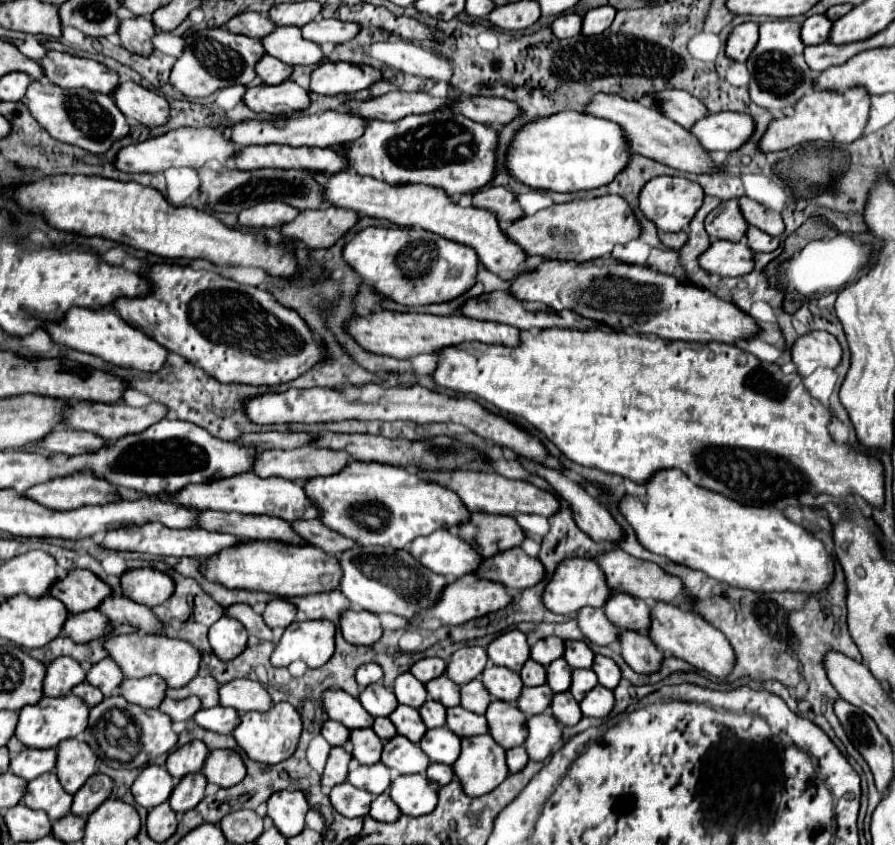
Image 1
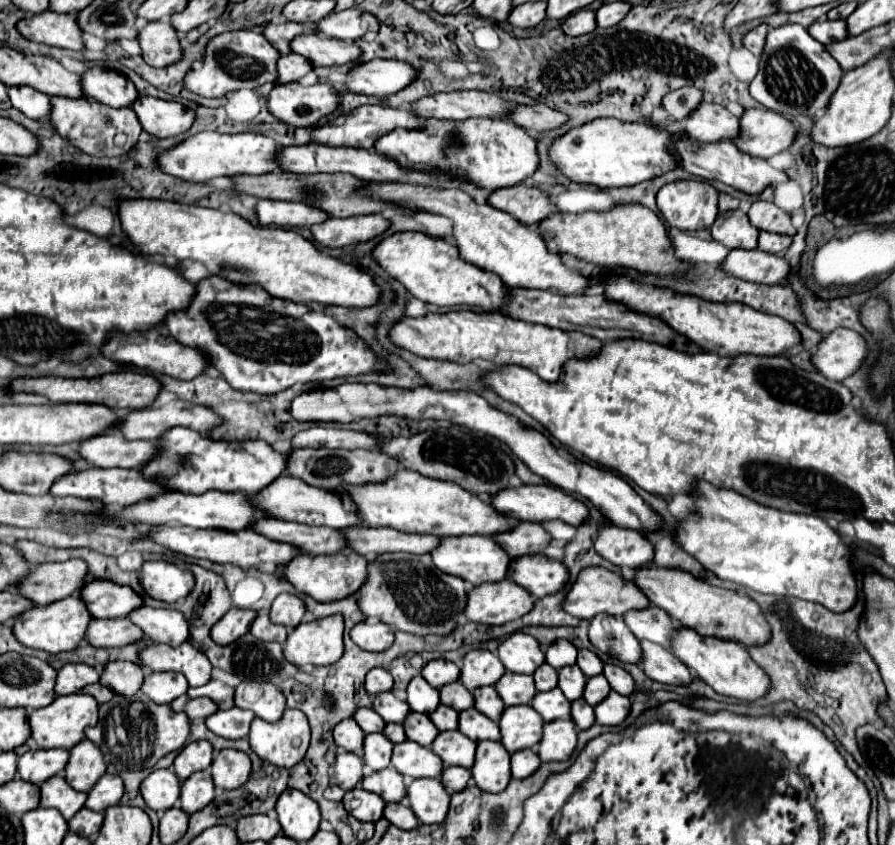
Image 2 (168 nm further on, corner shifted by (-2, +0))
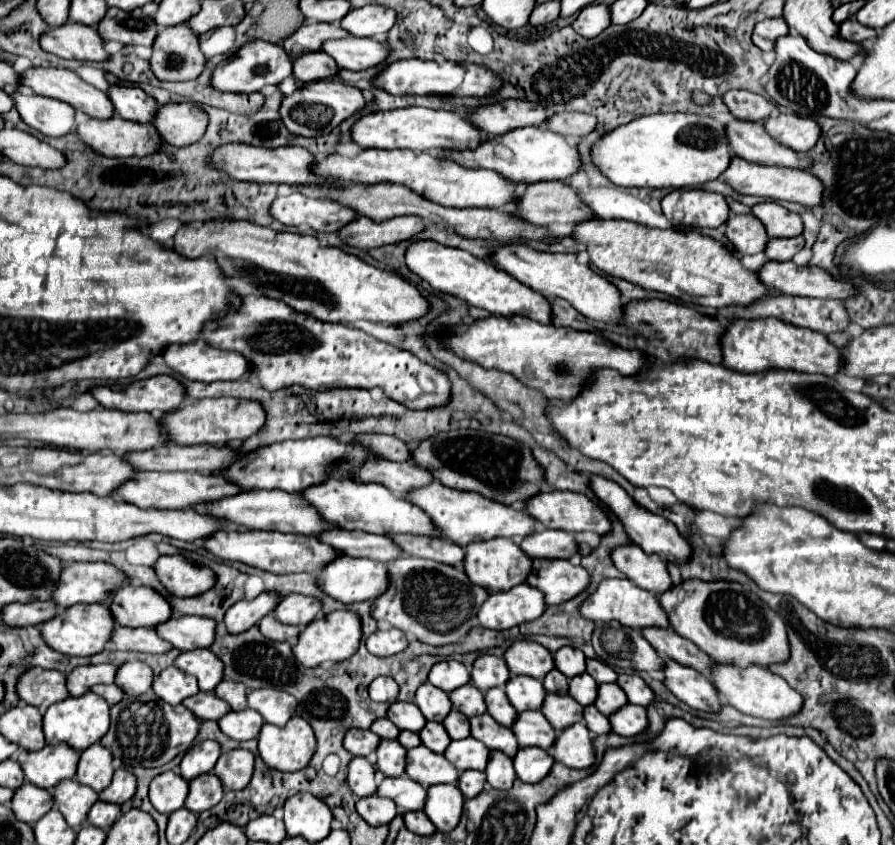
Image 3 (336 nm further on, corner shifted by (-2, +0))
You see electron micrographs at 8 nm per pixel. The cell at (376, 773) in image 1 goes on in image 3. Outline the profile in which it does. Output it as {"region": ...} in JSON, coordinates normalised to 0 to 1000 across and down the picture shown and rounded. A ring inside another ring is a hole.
{"region":[[[446,918],[446,921],[430,921],[423,928],[421,940],[428,944],[437,944],[444,951],[446,963],[453,963],[459,959],[475,956],[477,933],[473,933],[468,925],[464,925],[455,918]]]}

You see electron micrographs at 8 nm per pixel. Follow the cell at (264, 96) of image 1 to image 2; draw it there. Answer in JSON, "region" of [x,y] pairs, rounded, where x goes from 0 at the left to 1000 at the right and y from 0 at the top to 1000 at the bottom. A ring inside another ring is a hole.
{"region":[[[323,97],[318,102],[305,102],[298,116],[298,130],[318,147],[343,151],[372,133],[377,121],[377,109],[365,99],[339,102]]]}

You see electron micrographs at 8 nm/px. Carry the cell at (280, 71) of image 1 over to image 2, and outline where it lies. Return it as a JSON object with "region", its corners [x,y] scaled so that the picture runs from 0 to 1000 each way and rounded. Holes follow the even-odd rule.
{"region":[[[318,64],[309,73],[309,97],[321,99],[321,97],[336,95],[347,80],[350,76],[343,69],[334,64]]]}

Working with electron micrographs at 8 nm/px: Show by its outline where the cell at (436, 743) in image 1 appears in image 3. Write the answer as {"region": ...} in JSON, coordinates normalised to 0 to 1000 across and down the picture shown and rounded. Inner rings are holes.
{"region":[[[520,873],[520,876],[506,876],[502,880],[502,885],[497,888],[497,897],[508,904],[515,914],[517,911],[542,911],[544,902],[546,902],[546,892],[549,888],[531,876],[531,873]]]}

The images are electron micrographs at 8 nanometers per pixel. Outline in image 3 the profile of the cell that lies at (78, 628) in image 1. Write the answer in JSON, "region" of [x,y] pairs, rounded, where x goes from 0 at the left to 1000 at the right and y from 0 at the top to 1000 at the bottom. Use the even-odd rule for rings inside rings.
{"region":[[[135,743],[126,748],[124,755],[131,769],[149,769],[149,772],[166,772],[166,774],[184,774],[193,764],[178,755],[175,746],[171,743]]]}

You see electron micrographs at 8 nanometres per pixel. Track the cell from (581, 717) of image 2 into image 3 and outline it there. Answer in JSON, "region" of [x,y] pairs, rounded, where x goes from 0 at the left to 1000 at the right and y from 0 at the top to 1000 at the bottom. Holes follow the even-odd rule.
{"region":[[[656,836],[654,843],[651,843],[651,847],[654,847],[654,857],[656,857],[656,862],[658,862],[663,869],[672,871],[672,869],[680,869],[680,866],[685,866],[685,864],[683,864],[683,854],[680,854],[680,850],[674,847],[665,836]]]}

